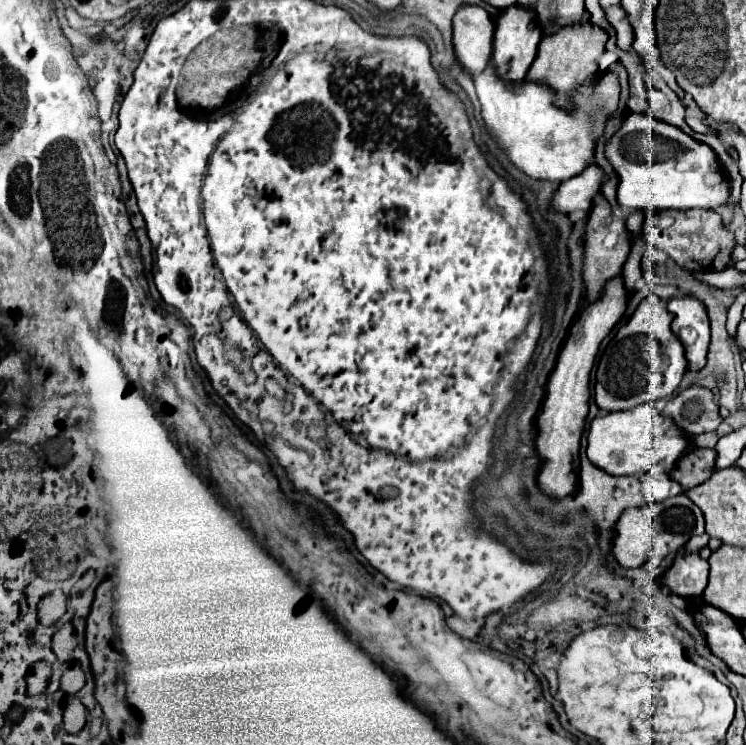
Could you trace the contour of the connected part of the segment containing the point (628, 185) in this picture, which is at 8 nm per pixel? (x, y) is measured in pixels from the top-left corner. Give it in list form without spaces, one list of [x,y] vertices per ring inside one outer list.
[[[630,113],[624,119],[620,131],[610,141],[606,141],[606,157],[620,177],[618,203],[626,215],[634,209],[716,209],[726,203],[730,193],[730,181],[722,175],[720,161],[710,145],[700,143],[682,129],[658,121],[646,113]]]

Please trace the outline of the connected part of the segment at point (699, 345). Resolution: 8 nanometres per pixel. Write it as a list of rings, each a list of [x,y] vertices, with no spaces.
[[[682,295],[668,301],[668,311],[674,315],[672,331],[686,351],[688,371],[702,369],[710,341],[710,317],[706,305],[694,295]]]

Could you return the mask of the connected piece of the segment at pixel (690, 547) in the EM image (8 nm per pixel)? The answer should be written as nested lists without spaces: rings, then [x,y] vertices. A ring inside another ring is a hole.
[[[706,533],[700,535],[700,537],[692,537],[692,539],[686,543],[686,553],[700,553],[700,549],[708,545],[708,539],[710,539],[710,537],[708,537]]]

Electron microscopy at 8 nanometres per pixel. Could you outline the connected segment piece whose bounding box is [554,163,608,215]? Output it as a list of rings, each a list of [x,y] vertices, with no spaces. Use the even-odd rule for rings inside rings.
[[[596,163],[582,171],[580,175],[564,181],[556,195],[554,195],[554,209],[560,213],[576,213],[576,211],[590,211],[594,203],[594,195],[602,191],[608,175]]]

